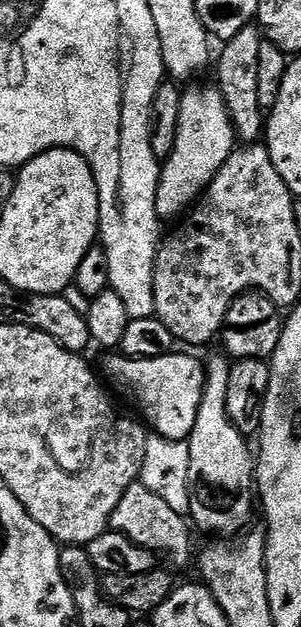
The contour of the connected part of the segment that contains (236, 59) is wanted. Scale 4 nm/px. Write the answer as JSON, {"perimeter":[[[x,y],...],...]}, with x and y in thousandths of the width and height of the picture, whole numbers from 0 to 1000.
{"perimeter":[[[854,38],[814,40],[787,56],[734,73],[738,86],[721,86],[724,129],[718,140],[738,147],[744,164],[757,171],[764,195],[777,198],[787,223],[804,228],[844,228],[877,212],[877,177],[857,155],[854,108],[864,107],[864,75],[877,59]]]}

